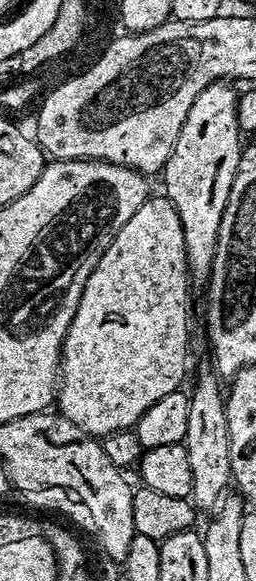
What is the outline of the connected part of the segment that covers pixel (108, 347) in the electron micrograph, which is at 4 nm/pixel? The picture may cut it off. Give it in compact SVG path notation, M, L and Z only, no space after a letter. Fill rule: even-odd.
M149 197L144 204L118 229L112 244L102 253L98 265L90 273L86 285L82 289L82 297L78 301L78 309L70 321L70 329L64 338L64 347L60 351L60 374L58 376L58 408L59 414L65 420L68 419L77 427L77 432L88 437L107 437L118 434L119 431L131 431L135 428L137 421L154 405L154 401L166 397L166 393L174 393L181 390L184 379L184 370L188 367L188 262L186 261L186 249L182 237L182 221L174 209L174 205L167 197Z

